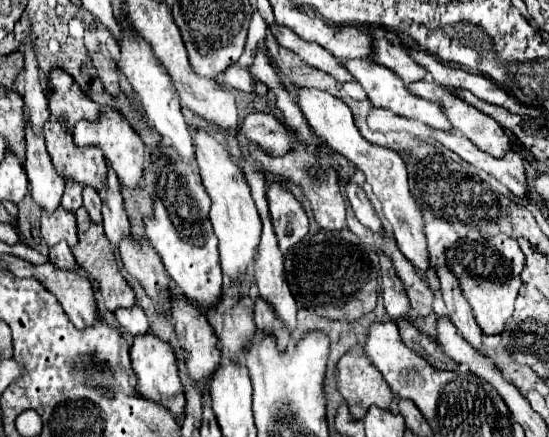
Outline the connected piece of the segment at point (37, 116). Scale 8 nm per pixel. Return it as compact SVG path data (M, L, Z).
M24 40L24 46L26 46L24 72L16 80L16 92L24 100L28 124L32 126L32 130L36 134L42 136L42 126L50 120L50 110L46 106L46 96L44 96L44 90L40 84L40 72L38 72L38 64L36 64L32 46L28 40Z

